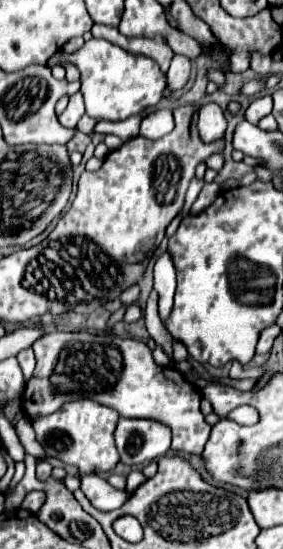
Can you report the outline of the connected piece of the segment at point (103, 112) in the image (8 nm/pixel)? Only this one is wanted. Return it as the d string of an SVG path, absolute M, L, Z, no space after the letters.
M89 39L85 45L75 51L57 51L47 65L53 67L55 63L71 63L81 71L81 93L85 99L87 115L93 119L107 119L107 121L121 121L131 115L141 113L141 109L155 105L165 89L165 73L151 61L149 57L127 53L125 49L105 41L105 39Z

